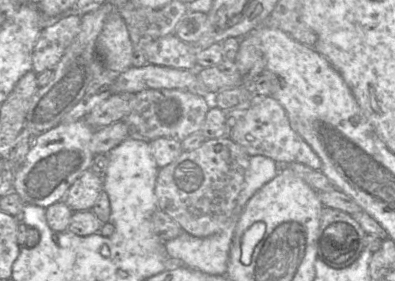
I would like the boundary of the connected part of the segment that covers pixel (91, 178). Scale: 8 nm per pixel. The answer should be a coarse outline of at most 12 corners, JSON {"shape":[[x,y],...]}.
{"shape":[[89,169],[64,197],[73,212],[92,211],[103,180]]}

